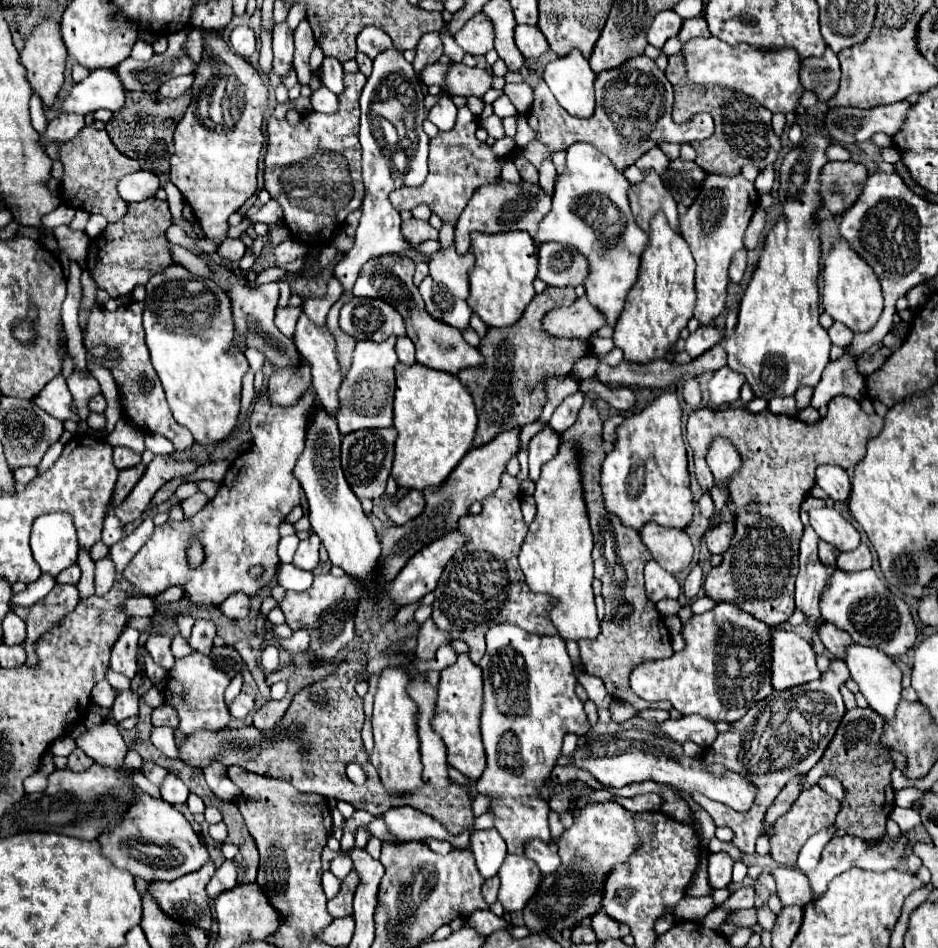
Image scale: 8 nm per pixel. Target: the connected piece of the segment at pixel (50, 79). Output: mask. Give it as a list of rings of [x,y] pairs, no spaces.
[[[44,19],[34,29],[34,33],[28,37],[28,41],[26,41],[26,45],[24,45],[22,53],[20,53],[20,63],[24,65],[26,79],[28,79],[30,87],[32,87],[32,91],[40,97],[42,107],[44,109],[54,107],[58,91],[62,89],[62,83],[64,83],[64,63],[66,63],[66,47],[64,47],[60,27],[58,27],[56,21]]]

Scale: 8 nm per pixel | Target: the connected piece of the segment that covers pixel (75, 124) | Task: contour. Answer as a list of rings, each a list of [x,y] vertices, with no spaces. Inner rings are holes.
[[[64,113],[60,117],[54,117],[48,123],[46,135],[42,137],[42,143],[46,145],[46,141],[70,141],[78,135],[78,131],[84,127],[84,117],[76,115],[76,113]]]

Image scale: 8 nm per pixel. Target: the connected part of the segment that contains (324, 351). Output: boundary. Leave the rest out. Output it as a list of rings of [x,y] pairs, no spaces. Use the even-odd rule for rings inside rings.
[[[302,313],[296,325],[296,333],[294,333],[294,343],[296,349],[300,351],[302,357],[308,359],[310,367],[312,367],[312,387],[316,391],[318,403],[322,405],[322,409],[328,415],[336,415],[338,413],[338,389],[342,383],[342,373],[340,373],[340,365],[336,359],[336,343],[334,337],[330,335],[330,331],[326,327],[316,327],[314,323],[310,323],[310,319]]]

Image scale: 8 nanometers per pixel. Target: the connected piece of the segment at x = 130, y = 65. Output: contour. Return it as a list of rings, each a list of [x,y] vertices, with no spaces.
[[[192,25],[182,31],[176,31],[174,35],[168,35],[168,49],[160,55],[154,55],[150,61],[134,61],[130,57],[124,59],[116,67],[124,87],[128,91],[156,93],[158,87],[168,79],[192,73],[194,63],[184,51],[184,43],[190,31]]]

